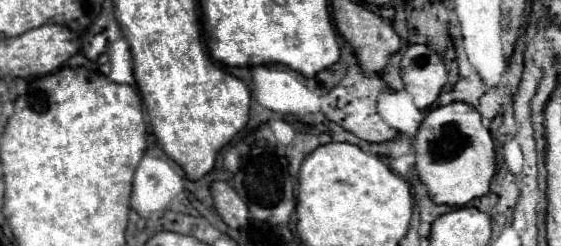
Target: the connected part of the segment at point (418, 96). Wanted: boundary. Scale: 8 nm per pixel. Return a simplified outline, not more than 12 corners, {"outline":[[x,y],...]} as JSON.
{"outline":[[409,45],[401,79],[425,111],[447,83],[443,59]]}

